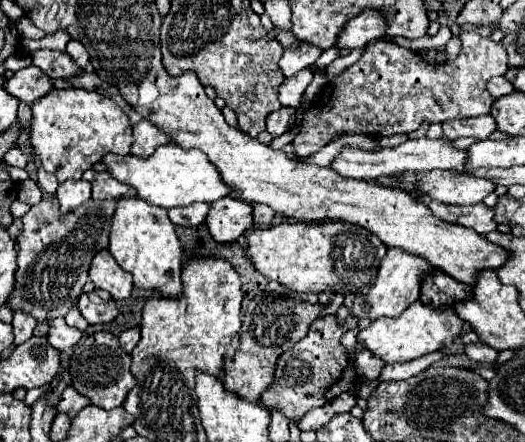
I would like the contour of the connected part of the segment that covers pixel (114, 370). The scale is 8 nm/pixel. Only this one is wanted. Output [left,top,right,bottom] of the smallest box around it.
[70,331,136,409]

